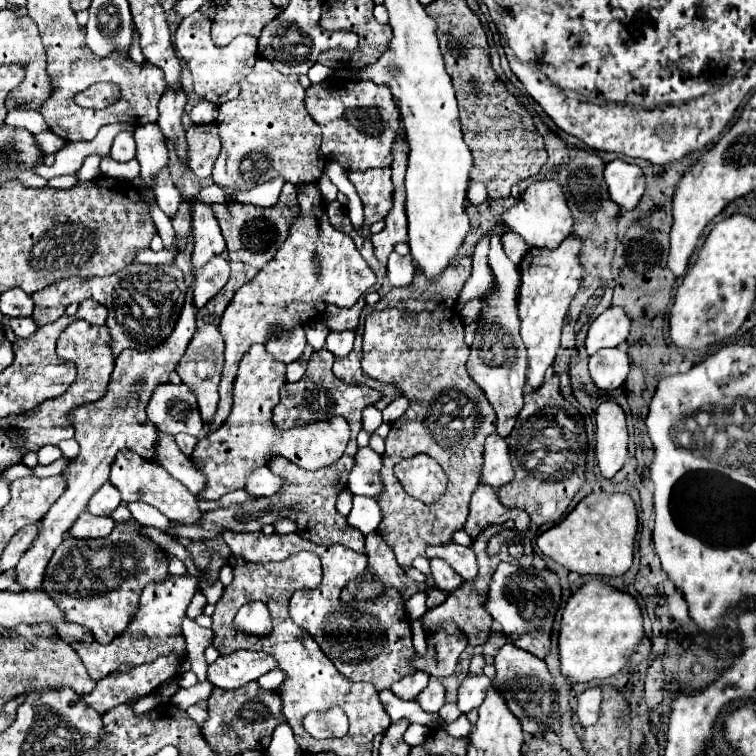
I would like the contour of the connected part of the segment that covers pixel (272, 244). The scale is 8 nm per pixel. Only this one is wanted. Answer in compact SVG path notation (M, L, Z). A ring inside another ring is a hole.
M290 182L284 184L280 200L272 208L258 208L252 204L232 204L230 210L226 212L224 206L218 206L218 222L222 228L222 236L226 240L228 258L232 262L244 262L256 270L264 268L264 264L276 256L278 248L288 238L288 230L296 220L296 214L300 214L296 206L296 186L292 186Z

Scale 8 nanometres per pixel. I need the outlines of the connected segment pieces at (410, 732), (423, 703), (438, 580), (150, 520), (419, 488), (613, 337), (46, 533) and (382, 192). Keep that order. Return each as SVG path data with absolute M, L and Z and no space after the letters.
M410 724L408 730L404 732L404 742L408 746L416 746L420 742L424 742L424 738L428 736L428 726L416 726L416 724Z
M430 678L430 684L418 694L416 702L420 704L420 708L424 708L424 712L438 712L444 706L444 696L444 686L436 678Z
M440 558L430 560L430 572L432 572L434 584L436 584L440 590L452 592L452 590L456 590L456 588L462 584L462 578L448 566L448 562L444 562L444 560L440 560Z
M132 502L132 504L128 504L128 508L130 508L134 520L144 526L154 526L154 528L164 530L164 526L168 524L168 518L162 516L154 506L148 506L142 502Z
M418 454L414 458L402 460L394 466L394 474L402 488L414 498L431 504L442 496L446 474L436 460L426 454Z
M610 306L604 310L588 328L586 334L586 352L588 356L596 354L600 348L616 348L620 346L630 332L630 318L618 306Z
M188 290L186 304L182 308L180 320L170 334L166 342L156 346L154 350L136 352L136 350L124 350L116 358L116 368L112 372L112 378L108 382L108 390L104 398L80 406L74 414L74 430L76 440L80 444L80 454L68 462L62 476L66 480L64 494L54 502L54 506L48 510L48 514L42 518L38 526L38 534L32 542L32 546L22 554L16 572L18 572L18 584L22 584L26 590L36 590L42 586L44 580L44 568L48 560L52 558L54 550L64 542L66 532L74 524L74 520L80 516L80 512L86 510L88 498L110 478L110 466L116 458L116 454L124 448L138 452L146 460L154 460L156 454L156 442L158 442L158 430L148 422L146 418L146 406L148 398L152 396L152 390L164 382L170 382L170 372L176 368L180 358L184 356L184 350L190 342L190 338L196 332L196 308L192 306L192 292Z
M370 168L364 172L350 172L350 182L356 186L364 204L364 224L356 228L360 236L370 236L370 226L388 216L392 208L392 170Z

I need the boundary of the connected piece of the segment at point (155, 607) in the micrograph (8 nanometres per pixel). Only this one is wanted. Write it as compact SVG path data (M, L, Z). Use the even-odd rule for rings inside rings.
M170 576L166 582L158 584L148 584L146 590L140 596L140 606L138 612L134 614L132 622L124 630L124 634L116 636L110 644L98 644L98 642L72 642L74 650L82 658L84 666L88 668L90 676L94 680L100 680L108 676L110 672L118 670L120 664L130 664L130 666L140 666L146 662L154 662L158 656L168 656L168 654L178 654L180 658L186 656L186 642L182 636L182 620L186 614L186 608L198 590L198 582L194 576Z

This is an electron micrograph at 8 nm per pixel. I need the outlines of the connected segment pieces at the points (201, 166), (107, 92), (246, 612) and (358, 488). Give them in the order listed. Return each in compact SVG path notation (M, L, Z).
M212 124L194 125L186 132L188 138L188 166L190 170L200 176L208 178L212 174L212 166L220 154L222 142L218 134L218 126Z
M100 82L76 94L76 102L84 108L106 108L120 98L120 90L110 82Z
M264 602L246 604L244 608L240 608L240 614L236 614L234 622L238 630L244 630L248 634L262 636L262 634L270 634L272 630L268 606L264 606Z
M370 446L358 448L356 462L354 462L354 468L352 468L350 480L348 480L348 490L352 494L378 496L382 492L380 468L382 468L380 454L376 454Z

